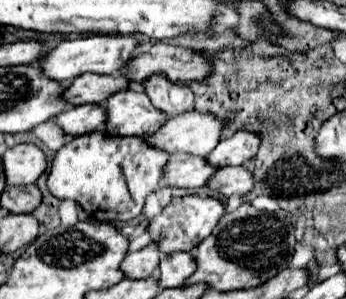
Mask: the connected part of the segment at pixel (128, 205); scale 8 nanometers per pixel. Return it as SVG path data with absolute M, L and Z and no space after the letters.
M96 131L74 137L56 153L48 175L48 189L58 199L72 199L80 203L82 209L96 221L130 221L138 217L142 213L144 203L142 201L136 203L132 199L120 167L120 161L126 157L126 147L122 147L126 143L132 143L132 149L142 149L144 143L146 159L150 159L150 151L152 151L152 159L160 159L160 169L162 169L160 179L162 179L170 155L148 143L148 137L112 137L102 131Z

